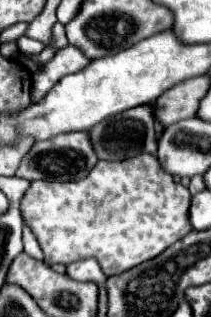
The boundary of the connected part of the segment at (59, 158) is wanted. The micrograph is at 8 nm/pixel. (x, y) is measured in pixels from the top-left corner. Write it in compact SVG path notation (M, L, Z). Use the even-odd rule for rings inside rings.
M60 134L60 138L52 138L52 142L36 142L36 146L30 148L30 152L24 156L24 162L20 162L20 170L16 176L26 180L80 180L88 176L88 172L96 166L98 158L92 150L90 134Z

